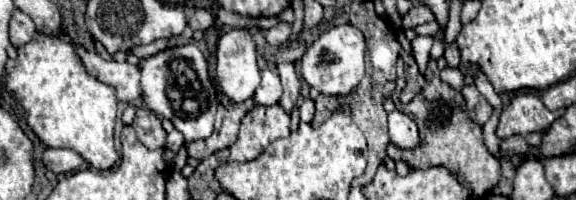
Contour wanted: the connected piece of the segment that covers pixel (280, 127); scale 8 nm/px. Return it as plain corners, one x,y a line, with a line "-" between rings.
280,104
274,106
254,106
252,112
248,112
248,116
244,116
242,124
240,124
240,134
234,146
218,151
224,152
224,160
220,164
230,161
250,161
256,156
260,156
260,152
274,140
278,138
286,138
290,134
290,116
284,112
284,108

